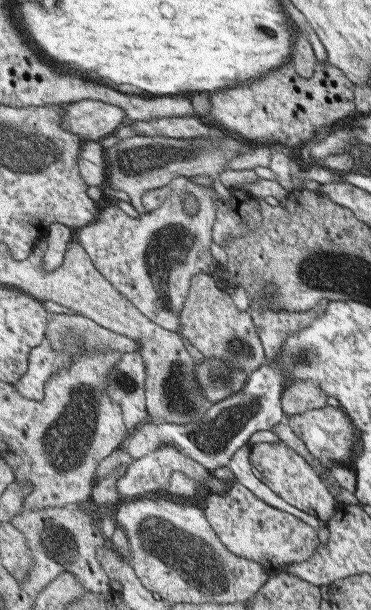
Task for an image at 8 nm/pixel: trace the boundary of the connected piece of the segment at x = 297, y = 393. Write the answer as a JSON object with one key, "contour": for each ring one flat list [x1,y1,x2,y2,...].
{"contour":[[292,380,287,383,281,404,284,415,298,415,314,409,327,407,328,396,312,380]]}

